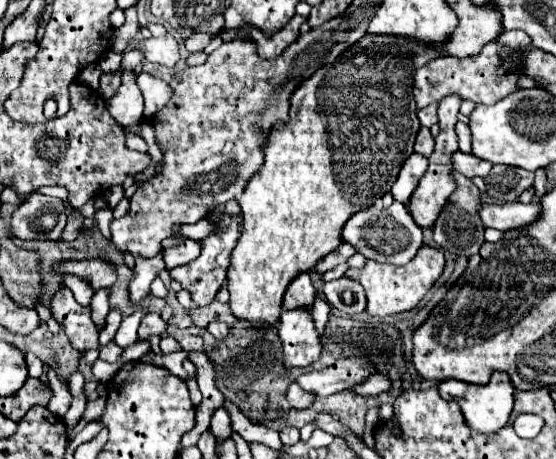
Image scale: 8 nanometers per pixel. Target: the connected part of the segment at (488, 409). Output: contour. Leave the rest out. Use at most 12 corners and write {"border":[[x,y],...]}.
{"border":[[506,372],[486,386],[440,382],[444,400],[460,402],[468,426],[498,432],[514,406]]}

